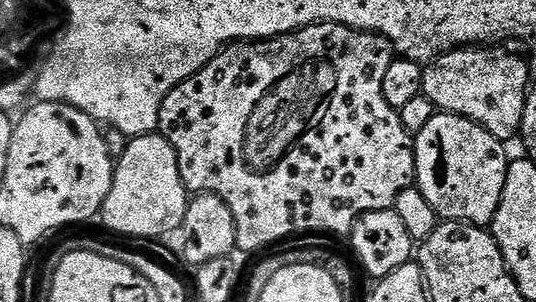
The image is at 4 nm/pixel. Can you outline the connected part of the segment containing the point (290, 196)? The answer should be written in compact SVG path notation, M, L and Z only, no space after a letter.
M322 21L320 25L306 25L304 29L297 29L294 33L282 33L279 37L273 37L266 41L241 41L232 43L217 54L204 69L197 71L192 77L185 79L185 83L173 87L173 91L169 91L169 95L165 95L165 103L161 103L161 111L159 112L158 132L162 133L165 139L169 139L169 143L177 151L177 161L181 167L181 177L188 194L216 193L218 197L225 199L229 203L229 209L233 211L233 219L237 223L236 246L245 250L248 255L258 254L260 251L263 251L258 251L258 249L263 249L266 245L275 245L278 241L283 241L286 237L293 236L294 233L343 233L343 235L347 235L350 234L352 227L355 225L355 220L361 214L368 213L369 211L393 209L397 195L401 195L401 191L412 188L415 180L415 142L413 135L405 127L405 123L399 118L398 109L392 107L385 99L385 91L383 90L385 71L389 71L389 63L392 60L393 50L391 48L391 42L386 37L382 37L379 33L367 33L364 29L354 29L348 25L338 25L332 21Z

